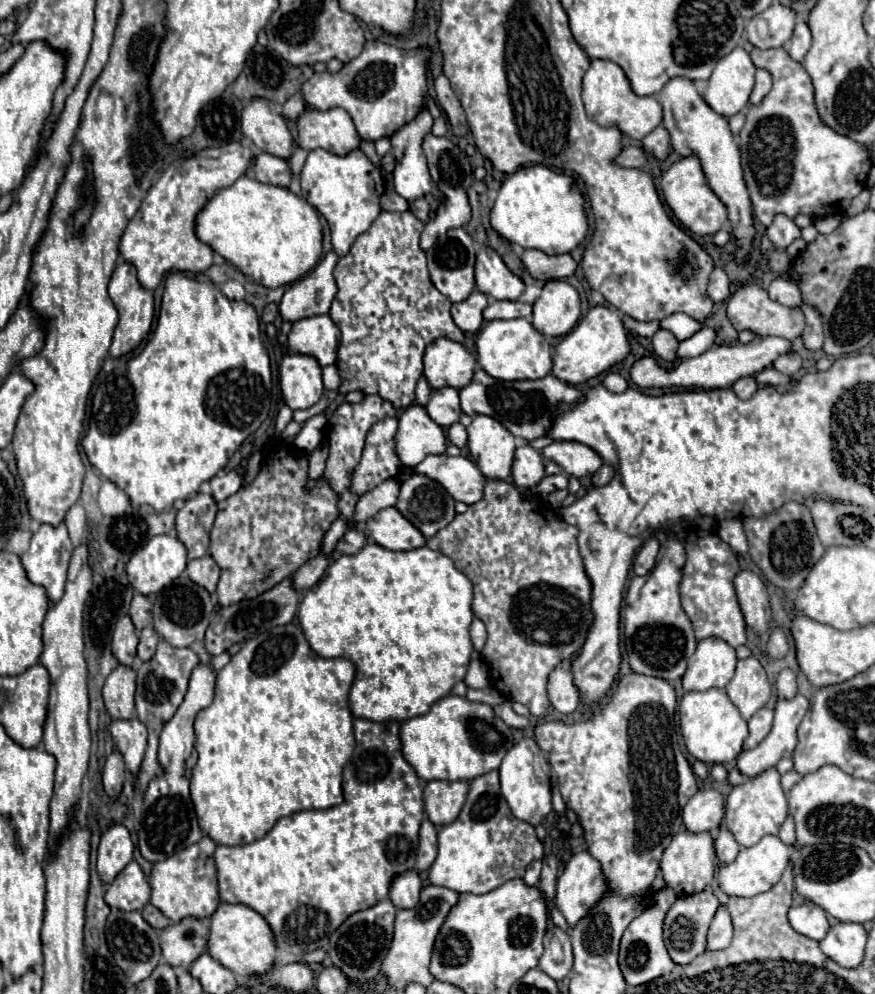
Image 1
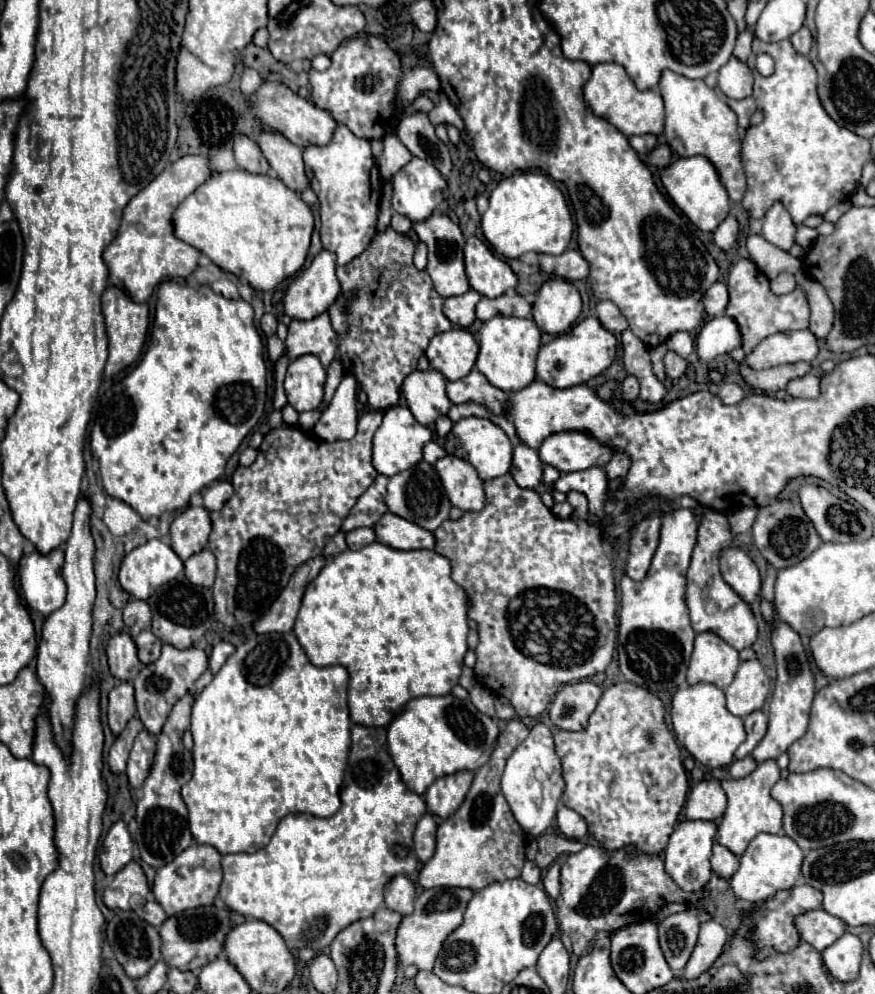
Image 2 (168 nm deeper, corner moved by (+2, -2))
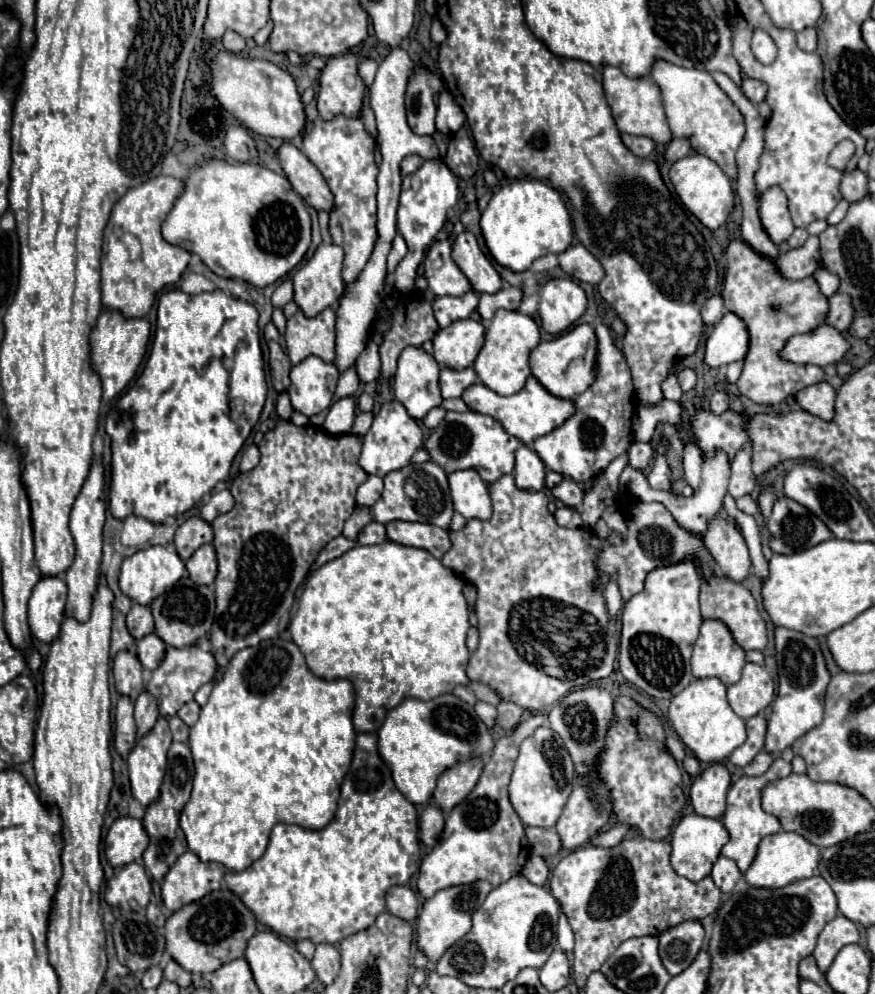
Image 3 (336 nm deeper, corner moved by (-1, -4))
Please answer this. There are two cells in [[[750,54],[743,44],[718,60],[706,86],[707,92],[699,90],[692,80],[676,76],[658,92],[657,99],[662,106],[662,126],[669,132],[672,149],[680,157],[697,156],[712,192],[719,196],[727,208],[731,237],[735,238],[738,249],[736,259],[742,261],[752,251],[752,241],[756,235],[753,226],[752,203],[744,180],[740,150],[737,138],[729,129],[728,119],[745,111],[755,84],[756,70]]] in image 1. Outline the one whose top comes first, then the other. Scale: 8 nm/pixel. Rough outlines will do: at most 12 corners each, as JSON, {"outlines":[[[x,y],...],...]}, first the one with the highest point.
{"outlines":[[[743,44],[718,60],[702,96],[729,119],[745,111],[756,70]],[[698,84],[658,92],[680,157],[697,156],[742,261],[756,235],[737,138]]]}

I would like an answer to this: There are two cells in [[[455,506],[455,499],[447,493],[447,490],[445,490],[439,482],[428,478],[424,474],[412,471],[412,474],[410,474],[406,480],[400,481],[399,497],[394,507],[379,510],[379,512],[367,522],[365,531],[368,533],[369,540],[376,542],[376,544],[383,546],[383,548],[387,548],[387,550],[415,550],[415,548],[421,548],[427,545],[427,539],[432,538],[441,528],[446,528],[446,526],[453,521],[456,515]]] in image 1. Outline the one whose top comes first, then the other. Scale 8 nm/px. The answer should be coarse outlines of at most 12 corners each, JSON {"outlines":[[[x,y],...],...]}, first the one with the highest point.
{"outlines":[[[415,471],[394,507],[428,539],[453,521],[455,499]],[[395,507],[365,527],[369,540],[394,551],[427,545]]]}

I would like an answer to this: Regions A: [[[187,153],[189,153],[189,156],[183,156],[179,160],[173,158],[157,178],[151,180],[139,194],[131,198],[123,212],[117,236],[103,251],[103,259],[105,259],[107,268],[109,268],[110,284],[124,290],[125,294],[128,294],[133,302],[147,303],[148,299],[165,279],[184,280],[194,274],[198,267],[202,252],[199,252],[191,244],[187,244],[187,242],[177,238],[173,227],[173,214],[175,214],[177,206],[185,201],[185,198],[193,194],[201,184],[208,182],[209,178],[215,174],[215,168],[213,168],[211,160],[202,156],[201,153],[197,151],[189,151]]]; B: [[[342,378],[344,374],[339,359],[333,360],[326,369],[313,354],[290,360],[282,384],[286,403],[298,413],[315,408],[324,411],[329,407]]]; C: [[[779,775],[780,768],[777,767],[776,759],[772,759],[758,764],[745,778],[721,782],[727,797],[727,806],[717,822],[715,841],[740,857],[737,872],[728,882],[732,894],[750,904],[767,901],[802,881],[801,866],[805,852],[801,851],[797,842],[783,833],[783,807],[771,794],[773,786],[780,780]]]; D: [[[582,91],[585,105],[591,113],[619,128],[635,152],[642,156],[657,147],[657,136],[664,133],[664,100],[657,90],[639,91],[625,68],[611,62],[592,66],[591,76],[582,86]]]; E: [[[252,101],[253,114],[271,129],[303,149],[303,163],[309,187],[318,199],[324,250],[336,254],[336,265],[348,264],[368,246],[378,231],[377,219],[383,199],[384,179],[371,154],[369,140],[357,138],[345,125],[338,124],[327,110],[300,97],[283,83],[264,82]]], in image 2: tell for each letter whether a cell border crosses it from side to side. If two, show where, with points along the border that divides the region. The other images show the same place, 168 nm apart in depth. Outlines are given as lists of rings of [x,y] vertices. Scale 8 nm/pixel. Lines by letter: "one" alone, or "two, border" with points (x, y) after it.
A: one
B: two, border (326, 369), (323, 393), (318, 407)
C: two, border (782, 832), (759, 833), (746, 846), (740, 857)
D: two, border (657, 135), (645, 133), (628, 137)
E: two, border (338, 124), (328, 143), (325, 145), (311, 144), (303, 149)

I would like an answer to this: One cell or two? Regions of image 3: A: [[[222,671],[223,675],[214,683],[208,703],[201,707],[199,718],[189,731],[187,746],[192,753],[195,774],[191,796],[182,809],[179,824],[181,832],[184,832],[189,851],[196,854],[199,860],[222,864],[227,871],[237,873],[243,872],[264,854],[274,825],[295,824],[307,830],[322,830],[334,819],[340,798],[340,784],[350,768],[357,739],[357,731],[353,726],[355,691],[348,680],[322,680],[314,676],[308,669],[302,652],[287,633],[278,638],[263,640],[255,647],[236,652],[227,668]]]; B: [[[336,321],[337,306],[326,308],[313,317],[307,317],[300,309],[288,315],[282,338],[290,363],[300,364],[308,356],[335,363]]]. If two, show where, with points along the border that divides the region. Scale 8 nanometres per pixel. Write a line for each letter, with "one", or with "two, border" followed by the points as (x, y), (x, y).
A: one
B: one

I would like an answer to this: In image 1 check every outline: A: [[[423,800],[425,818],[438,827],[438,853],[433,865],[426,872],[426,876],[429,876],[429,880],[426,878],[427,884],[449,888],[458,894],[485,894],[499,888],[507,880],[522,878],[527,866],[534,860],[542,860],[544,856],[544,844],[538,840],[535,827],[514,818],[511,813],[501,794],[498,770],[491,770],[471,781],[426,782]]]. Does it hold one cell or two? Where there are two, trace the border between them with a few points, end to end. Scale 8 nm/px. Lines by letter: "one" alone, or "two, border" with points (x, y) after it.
A: two, border (470, 781), (466, 797), (458, 815), (449, 823), (444, 823), (438, 827)

